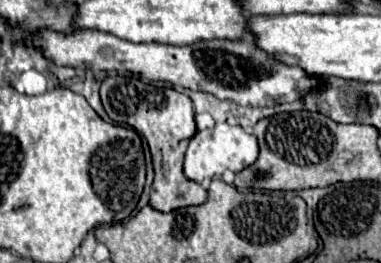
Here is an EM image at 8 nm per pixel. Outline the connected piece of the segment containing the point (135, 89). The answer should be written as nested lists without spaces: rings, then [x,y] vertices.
[[[114,75],[114,77],[104,79],[100,87],[100,97],[102,97],[102,105],[106,113],[110,115],[114,123],[130,125],[148,141],[154,173],[156,173],[152,191],[150,191],[150,205],[164,213],[180,209],[180,207],[202,205],[208,197],[206,191],[196,181],[190,181],[182,171],[182,159],[188,147],[188,139],[192,139],[192,135],[196,133],[194,109],[188,95],[178,93],[172,87],[160,89],[150,83],[142,83],[136,77]]]

